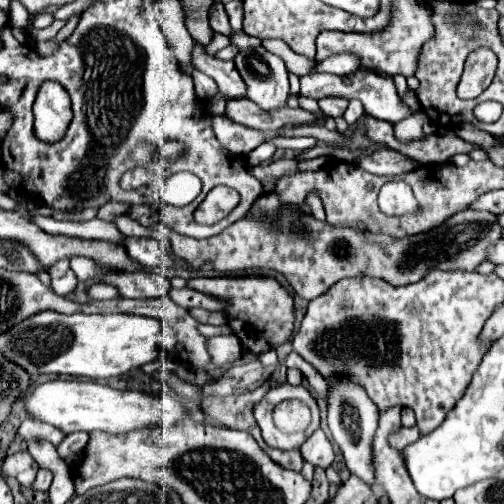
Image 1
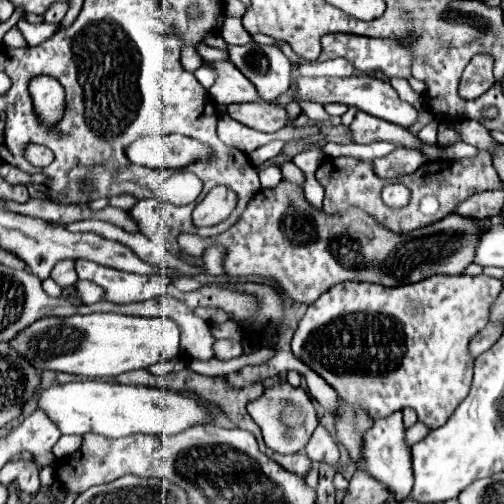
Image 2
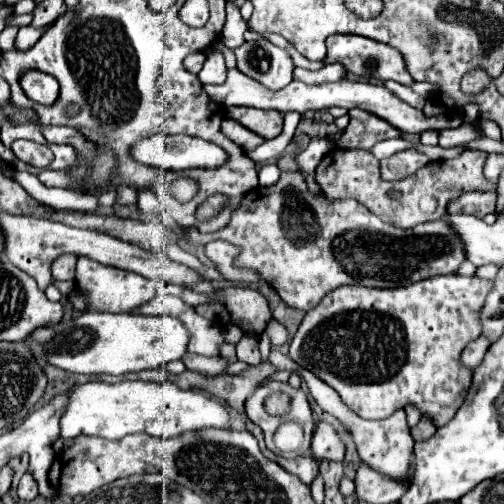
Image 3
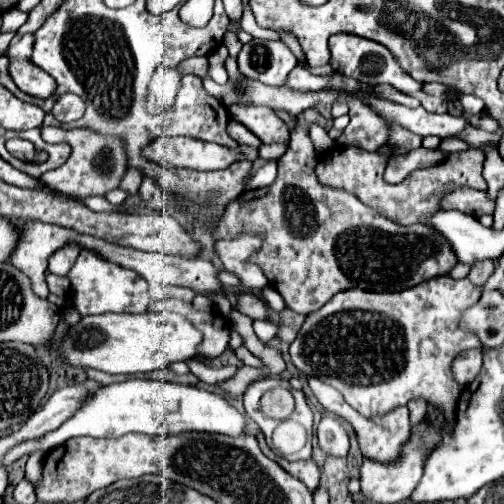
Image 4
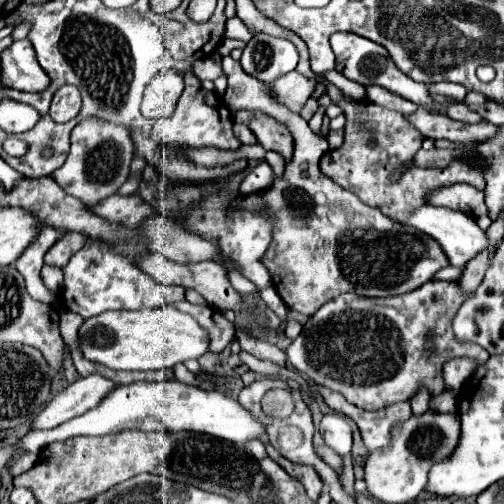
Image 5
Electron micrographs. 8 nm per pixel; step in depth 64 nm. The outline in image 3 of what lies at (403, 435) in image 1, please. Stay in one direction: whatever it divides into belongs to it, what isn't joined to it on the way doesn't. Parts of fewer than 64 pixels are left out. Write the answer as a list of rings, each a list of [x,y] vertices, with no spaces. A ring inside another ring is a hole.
[[[422,418],[410,432],[412,432],[412,438],[414,438],[416,442],[418,442],[418,440],[428,440],[428,438],[436,432],[436,426],[430,424],[430,420]]]

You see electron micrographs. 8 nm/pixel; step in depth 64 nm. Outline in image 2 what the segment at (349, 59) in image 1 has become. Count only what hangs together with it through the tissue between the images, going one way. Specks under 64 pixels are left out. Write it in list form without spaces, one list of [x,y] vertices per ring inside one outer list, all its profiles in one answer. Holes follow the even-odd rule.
[[[326,60],[326,62],[308,62],[298,68],[300,76],[352,76],[354,68],[348,60]]]

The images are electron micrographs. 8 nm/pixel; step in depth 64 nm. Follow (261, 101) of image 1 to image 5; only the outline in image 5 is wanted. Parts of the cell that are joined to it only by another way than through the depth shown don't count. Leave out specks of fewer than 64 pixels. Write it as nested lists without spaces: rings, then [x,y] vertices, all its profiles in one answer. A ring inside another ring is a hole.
[[[268,34],[254,36],[242,52],[240,66],[246,74],[272,84],[272,80],[288,74],[298,64],[298,52],[292,42]]]

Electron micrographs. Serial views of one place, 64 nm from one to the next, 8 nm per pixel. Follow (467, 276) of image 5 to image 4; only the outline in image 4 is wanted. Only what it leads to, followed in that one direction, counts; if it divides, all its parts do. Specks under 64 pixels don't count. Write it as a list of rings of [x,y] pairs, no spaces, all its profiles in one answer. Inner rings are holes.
[[[492,260],[488,262],[478,262],[478,264],[472,264],[472,270],[470,270],[470,274],[468,274],[468,278],[474,282],[474,284],[484,284],[484,280],[486,280],[486,276],[488,274],[492,274],[494,272],[495,265]]]

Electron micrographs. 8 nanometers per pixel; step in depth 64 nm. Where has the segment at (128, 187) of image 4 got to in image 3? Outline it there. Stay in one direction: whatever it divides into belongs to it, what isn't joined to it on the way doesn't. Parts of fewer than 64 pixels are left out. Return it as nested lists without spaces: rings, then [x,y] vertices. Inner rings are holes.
[[[120,186],[116,190],[116,204],[118,206],[130,206],[130,204],[136,204],[136,200],[138,200],[138,194],[130,186]]]

